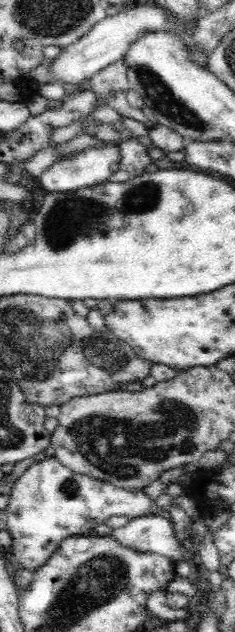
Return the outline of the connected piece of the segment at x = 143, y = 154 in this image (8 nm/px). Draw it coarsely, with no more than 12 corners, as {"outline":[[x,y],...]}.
{"outline":[[129,134],[117,144],[120,169],[112,182],[126,182],[152,163],[145,140]]}

